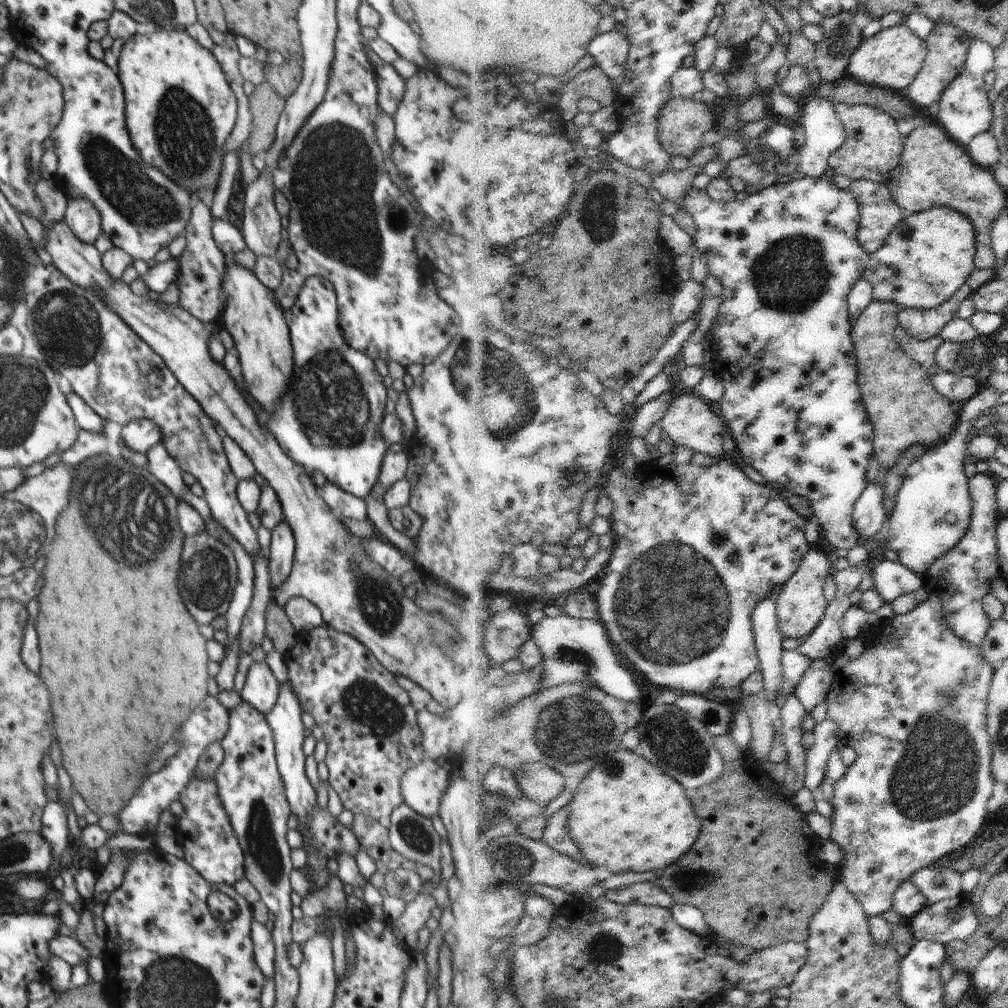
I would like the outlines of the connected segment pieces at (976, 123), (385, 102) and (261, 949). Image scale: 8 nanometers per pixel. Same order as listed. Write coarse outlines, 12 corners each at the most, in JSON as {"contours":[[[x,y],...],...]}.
{"contours":[[[978,38],[938,101],[935,122],[964,147],[991,128],[984,76],[994,49]],[[388,62],[376,66],[379,108],[393,117],[405,79]],[[256,919],[252,942],[258,968],[274,978],[276,958],[271,930]]]}

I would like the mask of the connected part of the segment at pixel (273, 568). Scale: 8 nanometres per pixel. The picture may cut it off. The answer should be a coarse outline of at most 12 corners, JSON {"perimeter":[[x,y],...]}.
{"perimeter":[[284,521],[271,530],[272,594],[290,576],[295,540]]}

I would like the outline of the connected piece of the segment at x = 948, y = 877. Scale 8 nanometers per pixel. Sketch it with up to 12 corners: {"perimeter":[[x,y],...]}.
{"perimeter":[[930,865],[911,881],[931,905],[958,896],[961,877],[954,868]]}

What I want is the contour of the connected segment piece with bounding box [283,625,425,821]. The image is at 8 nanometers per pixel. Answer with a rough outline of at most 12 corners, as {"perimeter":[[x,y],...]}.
{"perimeter":[[296,632],[283,659],[352,814],[404,804],[418,711],[353,636]]}

